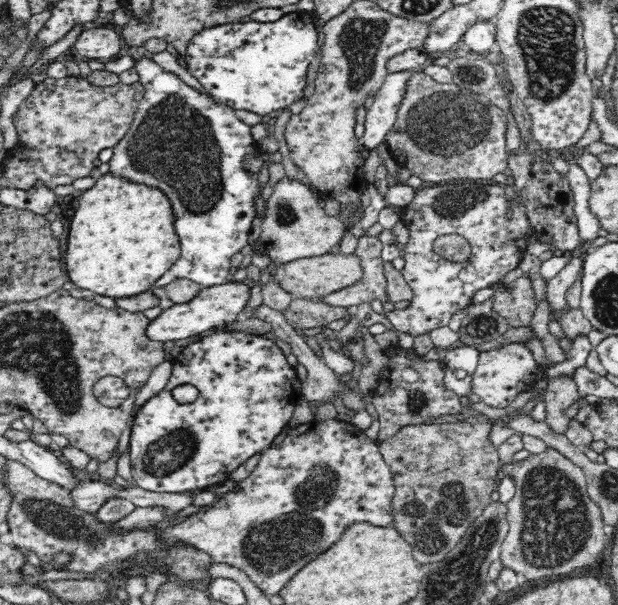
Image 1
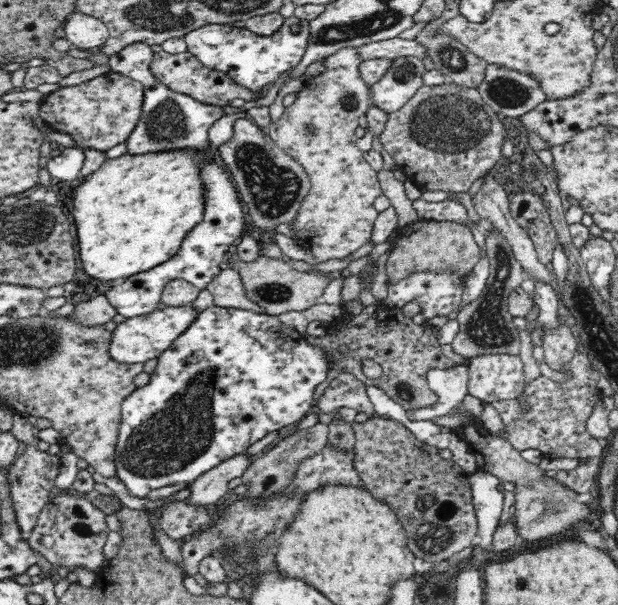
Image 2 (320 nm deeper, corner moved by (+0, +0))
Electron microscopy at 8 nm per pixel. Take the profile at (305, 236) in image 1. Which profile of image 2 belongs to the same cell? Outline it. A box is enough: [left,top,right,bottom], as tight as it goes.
[216,118,311,231]

